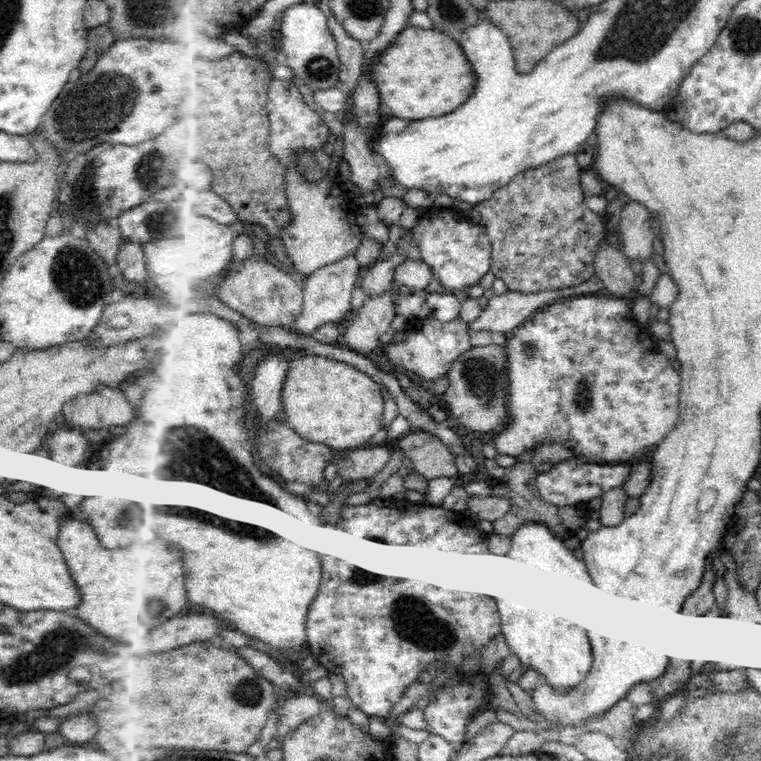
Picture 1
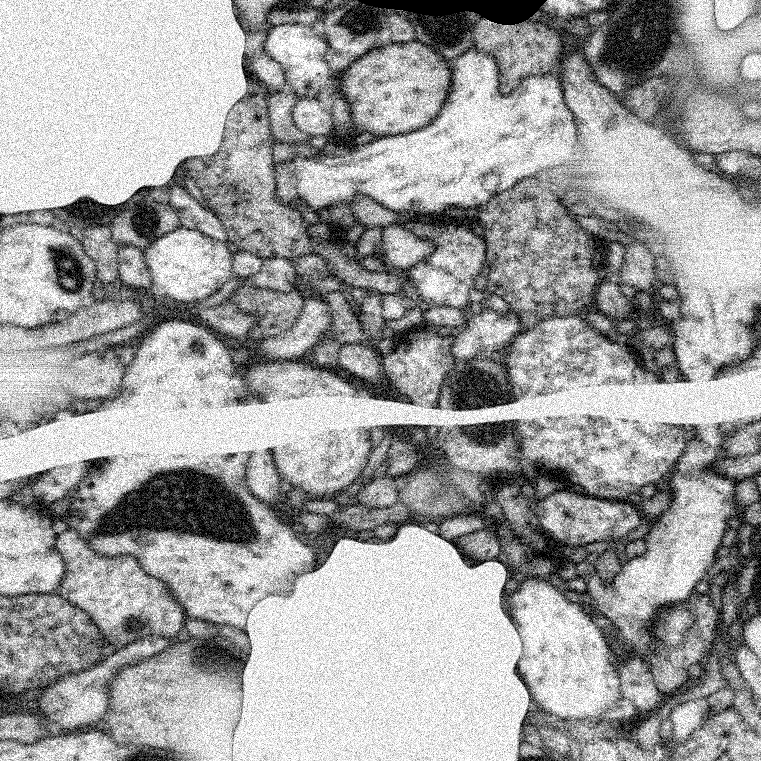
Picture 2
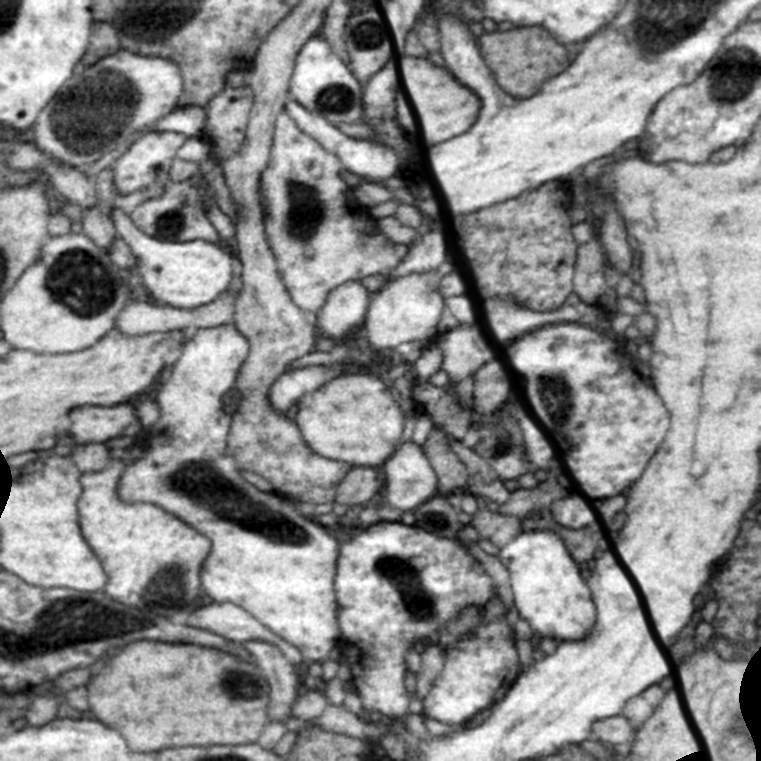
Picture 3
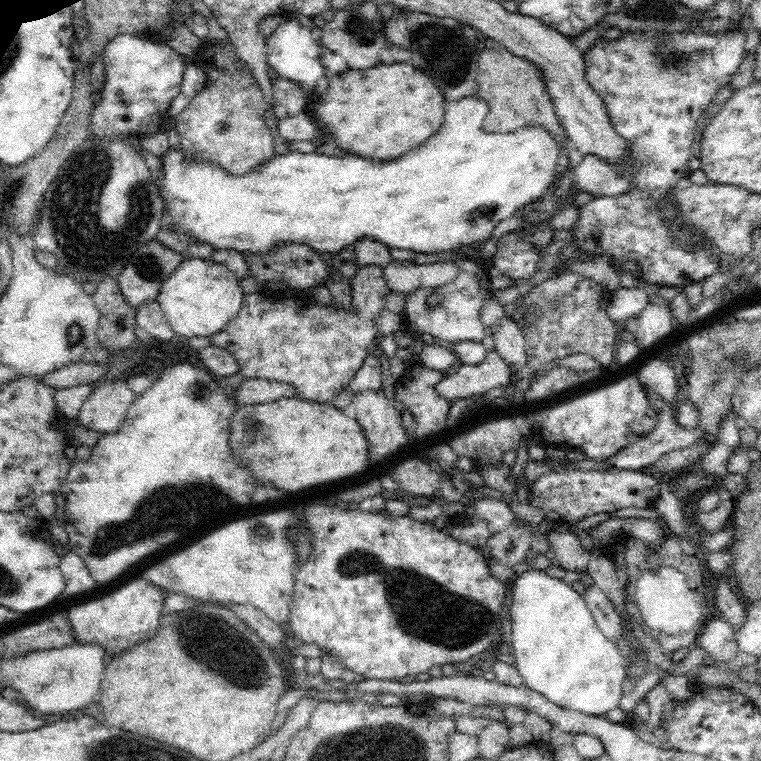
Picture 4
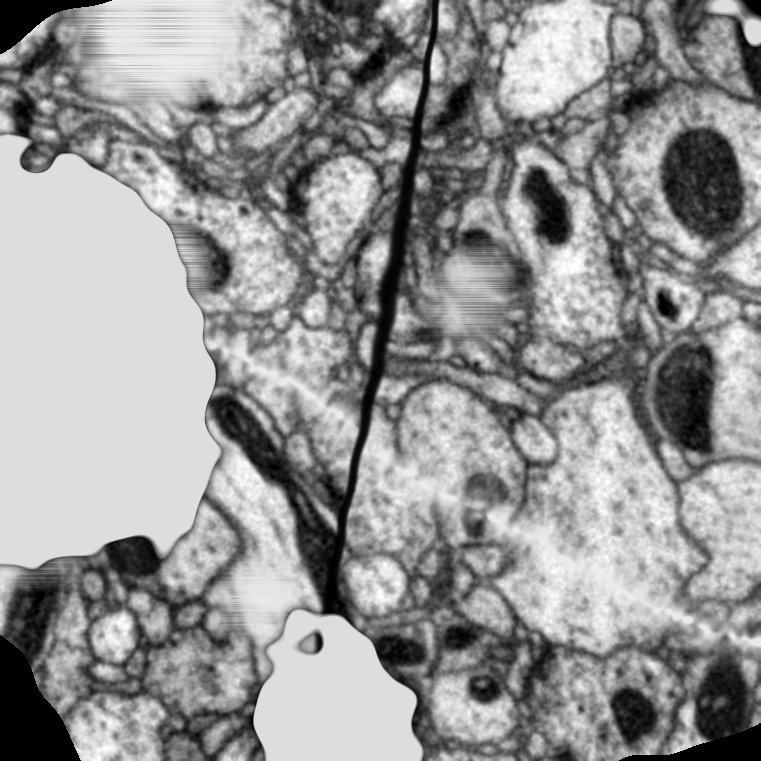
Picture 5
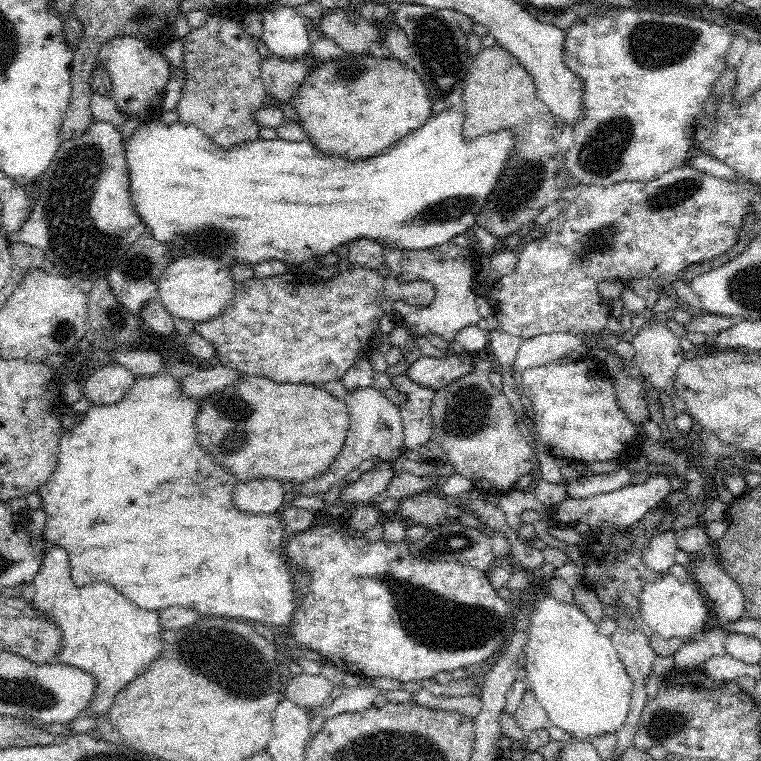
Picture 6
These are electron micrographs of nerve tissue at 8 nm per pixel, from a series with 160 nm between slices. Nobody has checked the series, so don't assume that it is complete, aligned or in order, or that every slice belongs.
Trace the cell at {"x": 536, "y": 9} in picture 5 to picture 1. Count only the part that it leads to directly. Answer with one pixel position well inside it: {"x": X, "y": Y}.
{"x": 545, "y": 630}

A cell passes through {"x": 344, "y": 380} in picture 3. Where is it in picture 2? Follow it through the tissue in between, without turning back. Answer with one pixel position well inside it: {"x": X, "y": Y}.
{"x": 320, "y": 446}

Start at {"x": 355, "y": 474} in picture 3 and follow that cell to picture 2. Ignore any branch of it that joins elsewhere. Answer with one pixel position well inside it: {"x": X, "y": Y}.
{"x": 379, "y": 493}

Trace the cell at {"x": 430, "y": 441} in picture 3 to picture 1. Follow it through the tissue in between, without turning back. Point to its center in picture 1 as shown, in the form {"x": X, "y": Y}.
{"x": 427, "y": 454}

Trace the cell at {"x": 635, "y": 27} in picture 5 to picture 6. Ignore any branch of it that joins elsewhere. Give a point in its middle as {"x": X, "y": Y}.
{"x": 577, "y": 757}

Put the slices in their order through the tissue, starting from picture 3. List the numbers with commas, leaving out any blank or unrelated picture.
3, 1, 2, 4, 6, 5

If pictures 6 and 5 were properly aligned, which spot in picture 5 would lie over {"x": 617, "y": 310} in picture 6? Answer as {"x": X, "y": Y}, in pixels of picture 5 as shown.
{"x": 218, "y": 198}

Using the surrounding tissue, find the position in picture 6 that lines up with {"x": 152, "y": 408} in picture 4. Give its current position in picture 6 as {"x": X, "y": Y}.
{"x": 144, "y": 390}

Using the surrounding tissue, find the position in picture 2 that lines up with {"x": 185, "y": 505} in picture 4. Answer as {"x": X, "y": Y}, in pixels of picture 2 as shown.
{"x": 177, "y": 500}

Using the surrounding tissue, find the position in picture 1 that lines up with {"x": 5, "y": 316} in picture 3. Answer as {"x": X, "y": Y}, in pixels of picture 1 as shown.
{"x": 5, "y": 306}

